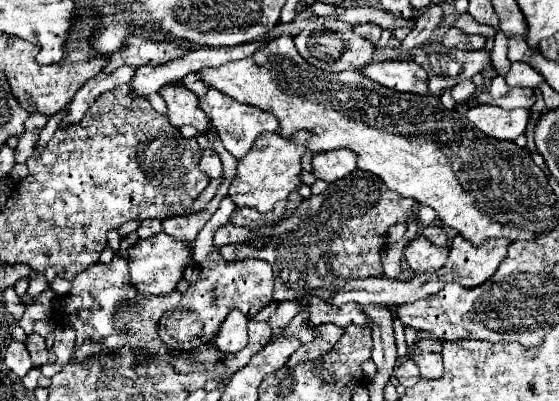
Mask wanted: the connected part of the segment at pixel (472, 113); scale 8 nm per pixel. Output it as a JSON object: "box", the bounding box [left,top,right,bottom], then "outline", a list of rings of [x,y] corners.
{"box":[467,104,529,140],"outline":[[[477,104],[467,112],[467,118],[487,136],[499,140],[515,140],[525,132],[529,112],[525,108],[503,110],[491,104]]]}

